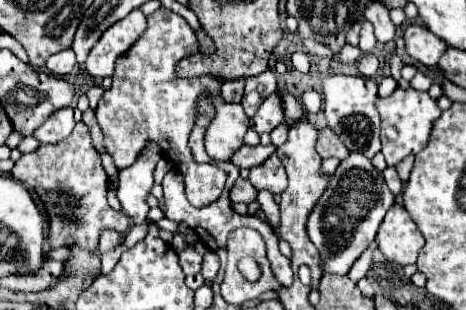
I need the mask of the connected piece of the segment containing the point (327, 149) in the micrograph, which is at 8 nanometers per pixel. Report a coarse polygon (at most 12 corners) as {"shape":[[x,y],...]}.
{"shape":[[318,132],[316,152],[322,158],[344,160],[350,150],[332,132]]}

